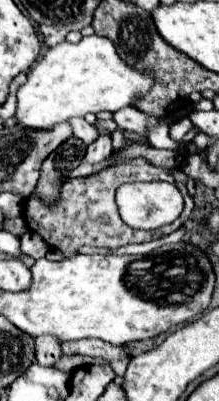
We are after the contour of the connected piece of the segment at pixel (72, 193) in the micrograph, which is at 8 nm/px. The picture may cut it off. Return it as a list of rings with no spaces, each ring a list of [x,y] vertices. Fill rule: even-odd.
[[[143,156],[139,158],[131,158],[125,160],[121,164],[113,164],[93,176],[87,178],[75,178],[69,180],[67,184],[63,184],[59,200],[55,204],[45,204],[43,200],[39,200],[35,194],[31,194],[25,200],[23,206],[23,216],[27,222],[27,228],[35,234],[39,234],[51,248],[57,248],[63,252],[63,256],[73,256],[77,254],[77,250],[81,246],[107,246],[107,248],[119,248],[125,244],[135,244],[135,242],[147,242],[153,238],[161,238],[167,236],[171,232],[175,232],[177,228],[181,228],[185,224],[185,220],[191,216],[193,210],[193,198],[187,190],[185,184],[177,184],[177,188],[181,190],[181,194],[185,196],[185,210],[181,212],[181,216],[173,222],[167,224],[163,228],[157,230],[135,230],[127,224],[123,224],[117,204],[115,204],[115,190],[125,184],[125,182],[135,182],[135,180],[165,180],[165,182],[175,182],[173,174],[167,168],[161,166],[153,166],[151,162],[147,162]]]

